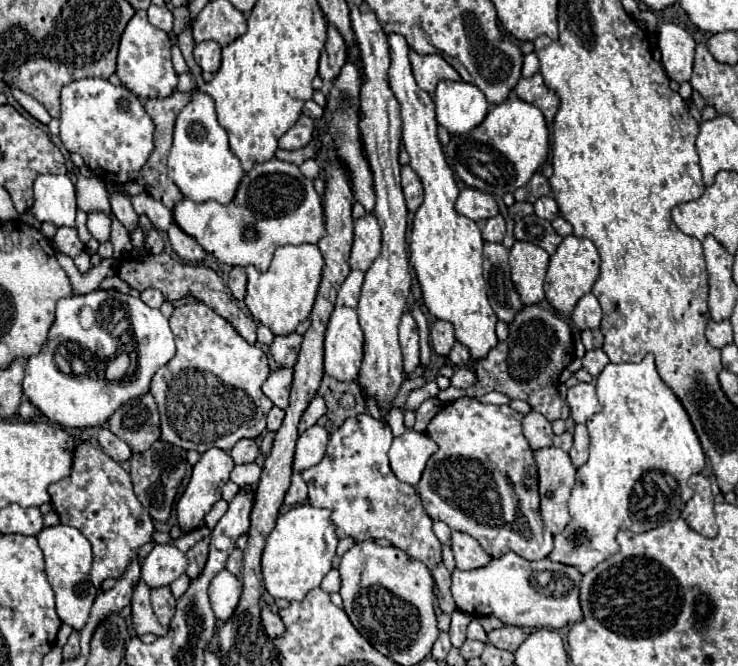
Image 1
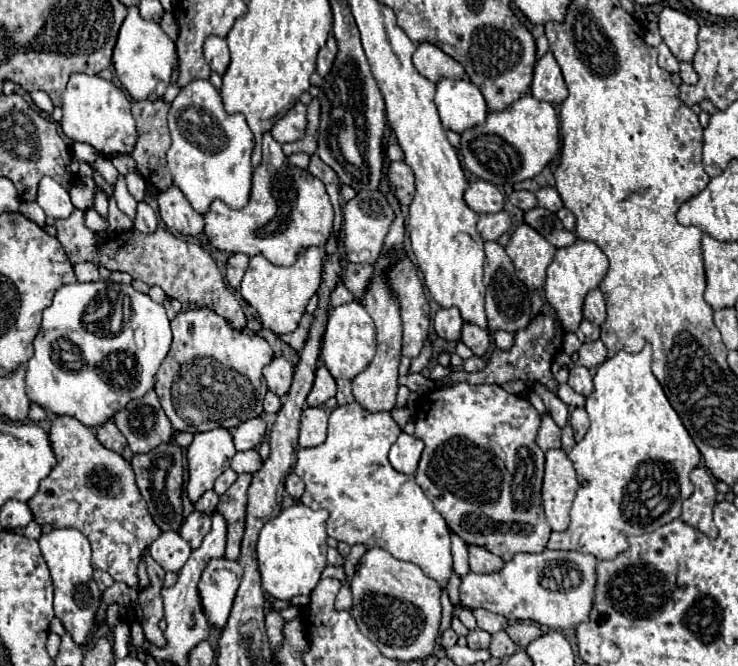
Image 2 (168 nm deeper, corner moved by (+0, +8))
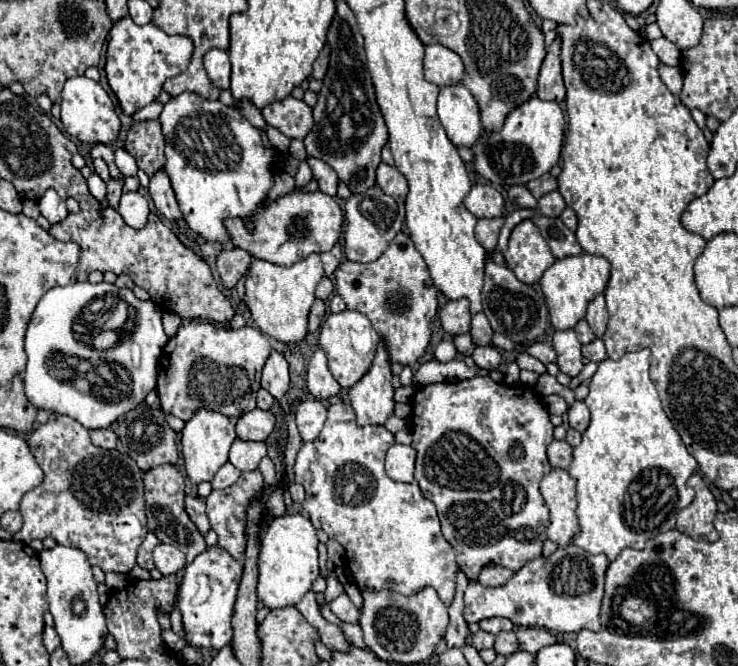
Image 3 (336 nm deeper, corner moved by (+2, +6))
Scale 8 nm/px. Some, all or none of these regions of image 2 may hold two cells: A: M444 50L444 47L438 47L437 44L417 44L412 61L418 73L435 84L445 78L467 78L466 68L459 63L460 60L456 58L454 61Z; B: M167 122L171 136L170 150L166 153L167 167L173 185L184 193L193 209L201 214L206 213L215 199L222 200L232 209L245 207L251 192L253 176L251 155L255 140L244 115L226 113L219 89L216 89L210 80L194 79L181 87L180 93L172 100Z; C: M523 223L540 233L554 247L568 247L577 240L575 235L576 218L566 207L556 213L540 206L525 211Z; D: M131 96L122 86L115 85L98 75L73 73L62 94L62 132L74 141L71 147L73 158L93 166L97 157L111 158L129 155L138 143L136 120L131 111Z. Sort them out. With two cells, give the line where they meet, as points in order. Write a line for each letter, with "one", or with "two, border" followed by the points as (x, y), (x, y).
A: one
B: one
C: two, border (556, 213), (555, 215), (559, 221), (568, 230), (574, 232)
D: two, border (74, 142), (85, 142), (99, 155)

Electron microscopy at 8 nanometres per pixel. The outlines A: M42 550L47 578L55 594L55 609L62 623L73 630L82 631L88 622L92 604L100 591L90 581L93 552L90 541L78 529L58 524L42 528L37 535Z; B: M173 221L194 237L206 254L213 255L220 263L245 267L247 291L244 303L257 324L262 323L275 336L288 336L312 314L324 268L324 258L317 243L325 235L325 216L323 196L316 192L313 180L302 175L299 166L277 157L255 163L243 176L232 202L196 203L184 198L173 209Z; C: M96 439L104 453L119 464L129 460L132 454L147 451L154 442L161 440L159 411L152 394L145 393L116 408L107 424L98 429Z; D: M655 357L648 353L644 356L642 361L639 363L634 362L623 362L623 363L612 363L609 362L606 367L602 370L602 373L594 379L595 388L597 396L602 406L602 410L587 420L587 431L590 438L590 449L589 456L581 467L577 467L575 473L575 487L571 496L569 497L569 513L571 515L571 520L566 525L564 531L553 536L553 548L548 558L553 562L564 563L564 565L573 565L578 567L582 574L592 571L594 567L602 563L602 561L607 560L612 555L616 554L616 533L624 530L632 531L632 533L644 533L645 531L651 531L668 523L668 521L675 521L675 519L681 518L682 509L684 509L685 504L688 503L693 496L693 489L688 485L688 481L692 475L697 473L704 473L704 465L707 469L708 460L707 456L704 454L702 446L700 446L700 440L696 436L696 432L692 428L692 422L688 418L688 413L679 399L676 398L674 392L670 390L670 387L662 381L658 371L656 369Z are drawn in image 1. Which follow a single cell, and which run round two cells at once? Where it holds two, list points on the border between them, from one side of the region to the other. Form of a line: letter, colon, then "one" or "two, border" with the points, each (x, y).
A: one
B: two, border (316, 244), (284, 244), (273, 253), (266, 270), (259, 270), (252, 264), (245, 267)
C: two, border (106, 424), (120, 438), (133, 453)
D: one

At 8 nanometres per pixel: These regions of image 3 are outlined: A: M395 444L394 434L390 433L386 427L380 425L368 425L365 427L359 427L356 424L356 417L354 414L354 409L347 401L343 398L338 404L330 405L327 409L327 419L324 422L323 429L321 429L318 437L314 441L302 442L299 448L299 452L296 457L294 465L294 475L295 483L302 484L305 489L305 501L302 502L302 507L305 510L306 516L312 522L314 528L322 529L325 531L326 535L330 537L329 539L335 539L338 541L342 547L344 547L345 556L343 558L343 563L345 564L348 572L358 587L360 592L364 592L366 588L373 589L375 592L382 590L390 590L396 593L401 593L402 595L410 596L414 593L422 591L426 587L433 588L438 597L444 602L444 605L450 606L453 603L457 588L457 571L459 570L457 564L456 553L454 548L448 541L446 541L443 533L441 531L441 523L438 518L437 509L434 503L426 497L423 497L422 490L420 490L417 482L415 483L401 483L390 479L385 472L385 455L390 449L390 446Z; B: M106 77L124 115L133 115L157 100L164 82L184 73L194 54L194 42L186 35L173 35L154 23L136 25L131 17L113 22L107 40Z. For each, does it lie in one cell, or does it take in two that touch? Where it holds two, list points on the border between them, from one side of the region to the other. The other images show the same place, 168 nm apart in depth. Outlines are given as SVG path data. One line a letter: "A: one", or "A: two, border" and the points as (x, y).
A: one
B: one

